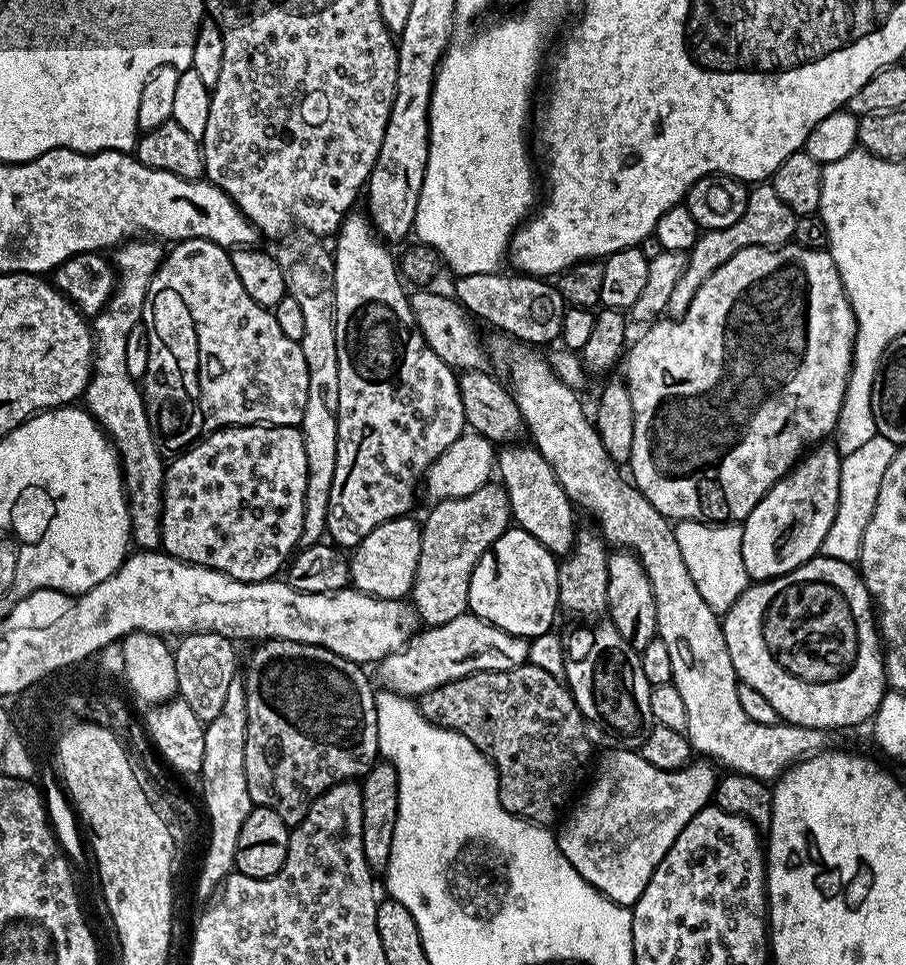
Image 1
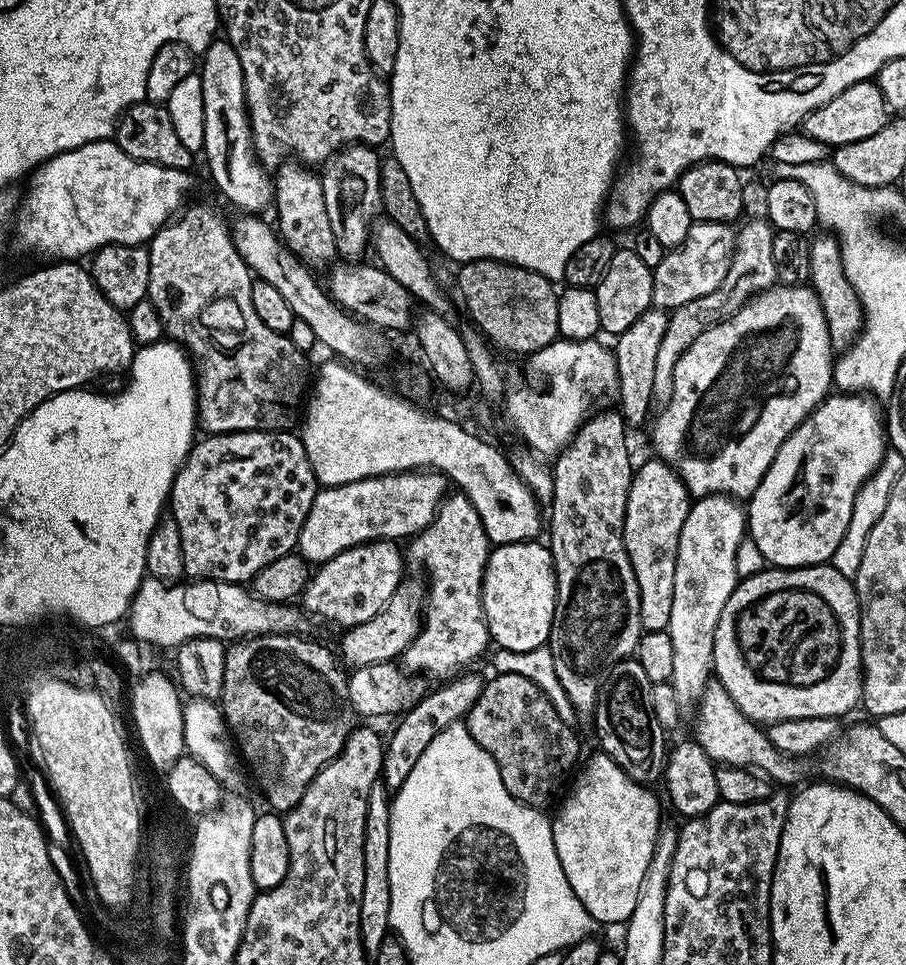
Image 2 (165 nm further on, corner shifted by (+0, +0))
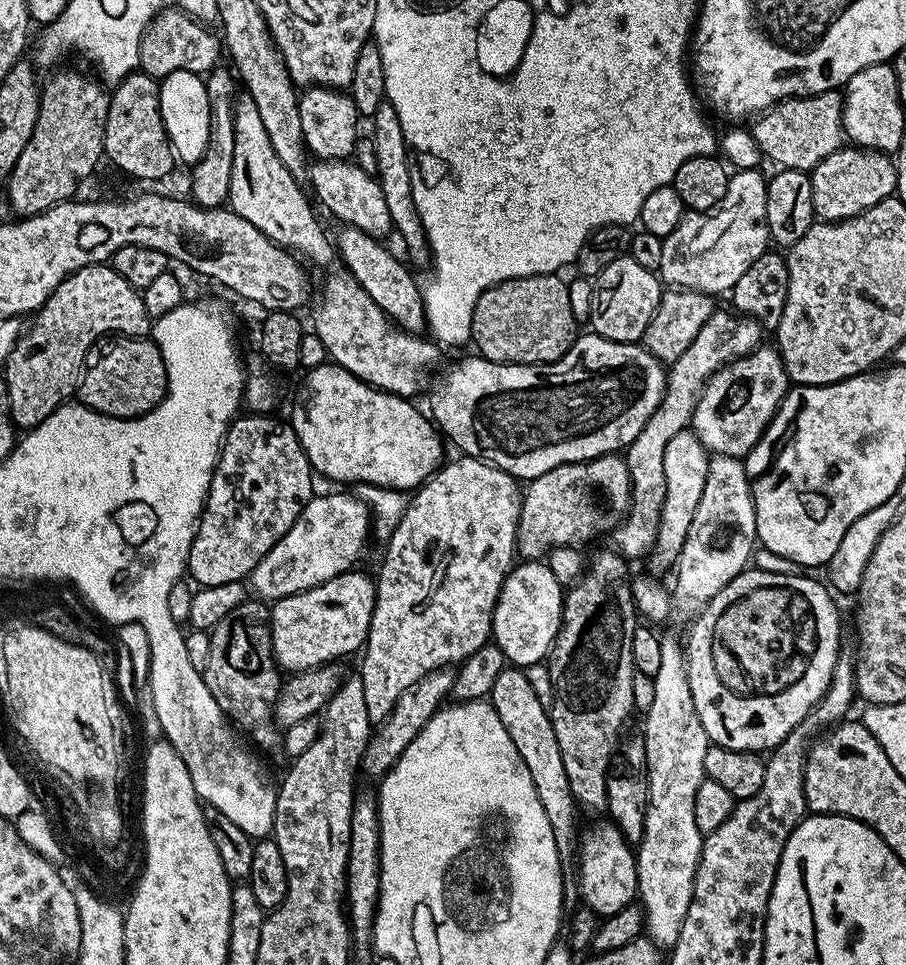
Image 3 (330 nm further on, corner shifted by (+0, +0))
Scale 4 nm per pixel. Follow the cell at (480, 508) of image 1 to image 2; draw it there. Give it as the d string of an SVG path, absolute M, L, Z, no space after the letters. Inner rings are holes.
M401 579L394 594L390 594L386 606L382 606L382 610L378 610L374 618L366 618L366 622L355 624L353 628L343 633L344 637L340 640L338 656L349 669L355 670L362 666L399 661L410 646L410 642L414 642L414 638L420 633L422 613L426 603L426 588L421 581L419 584L416 580L408 579Z

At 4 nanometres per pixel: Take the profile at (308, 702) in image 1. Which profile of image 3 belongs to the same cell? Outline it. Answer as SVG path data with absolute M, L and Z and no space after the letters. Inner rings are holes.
M256 598L245 599L243 604L230 610L230 614L222 618L222 622L218 622L210 630L210 658L206 658L206 666L202 670L206 686L210 694L214 694L214 702L218 702L225 717L233 725L238 726L241 733L249 732L252 735L251 743L261 753L262 751L272 752L275 748L277 751L282 744L281 729L274 723L274 705L280 697L282 672L277 665L276 655L272 652L272 630L268 621L269 616L269 605Z

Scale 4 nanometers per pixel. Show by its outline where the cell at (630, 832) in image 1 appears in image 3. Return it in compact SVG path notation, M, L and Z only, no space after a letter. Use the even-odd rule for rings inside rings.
M592 824L578 840L578 887L580 900L603 918L622 910L637 899L636 853L624 841L615 824Z

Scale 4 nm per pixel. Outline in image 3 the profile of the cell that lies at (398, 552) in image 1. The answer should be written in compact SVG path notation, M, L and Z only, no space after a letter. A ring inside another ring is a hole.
M360 571L343 572L310 590L284 596L271 605L272 652L285 673L305 672L363 649L376 601L376 582L371 575L368 577Z

